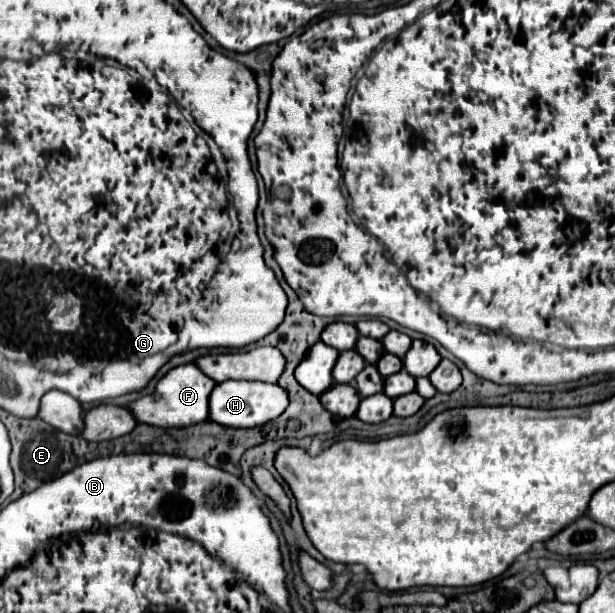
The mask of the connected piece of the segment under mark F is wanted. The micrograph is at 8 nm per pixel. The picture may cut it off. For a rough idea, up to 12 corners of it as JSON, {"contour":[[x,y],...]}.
{"contour":[[195,364],[169,370],[127,408],[137,422],[183,428],[209,418],[217,386]]}

